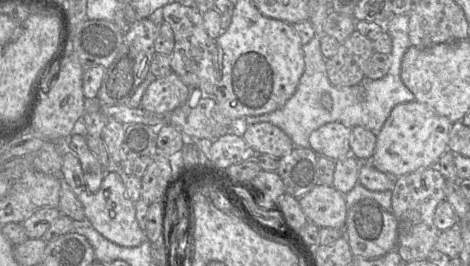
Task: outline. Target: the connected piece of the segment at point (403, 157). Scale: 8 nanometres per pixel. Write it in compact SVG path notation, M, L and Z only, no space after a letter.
M419 102L396 105L383 127L377 132L375 152L370 163L393 178L436 165L449 148L449 132L453 122Z

